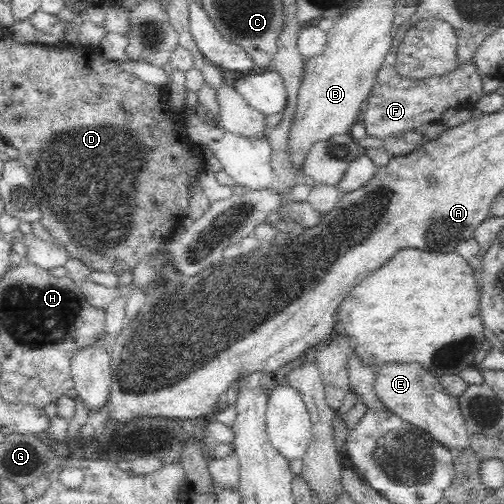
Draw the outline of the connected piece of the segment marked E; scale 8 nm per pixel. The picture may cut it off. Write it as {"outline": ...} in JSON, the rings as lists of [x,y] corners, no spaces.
{"outline":[[[416,363],[380,365],[376,369],[373,392],[387,410],[430,433],[434,441],[444,445],[448,450],[455,448],[460,453],[469,449],[471,432],[465,425],[457,397],[444,390],[436,374],[427,371],[422,365]]]}

